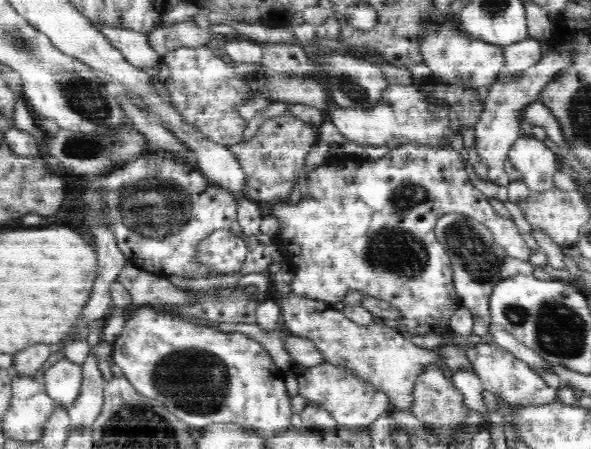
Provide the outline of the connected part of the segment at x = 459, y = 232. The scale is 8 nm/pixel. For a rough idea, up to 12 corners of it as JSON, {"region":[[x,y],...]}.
{"region":[[466,215],[438,218],[435,234],[453,286],[488,340],[490,295],[503,279],[532,275],[529,261],[494,243]]}

